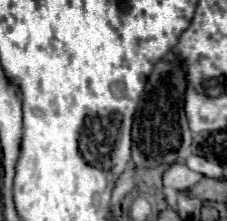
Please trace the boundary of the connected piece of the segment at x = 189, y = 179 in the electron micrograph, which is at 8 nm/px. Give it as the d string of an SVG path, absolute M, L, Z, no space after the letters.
M173 164L163 174L163 186L175 188L175 190L187 190L199 180L201 180L201 174L189 170L185 164Z

